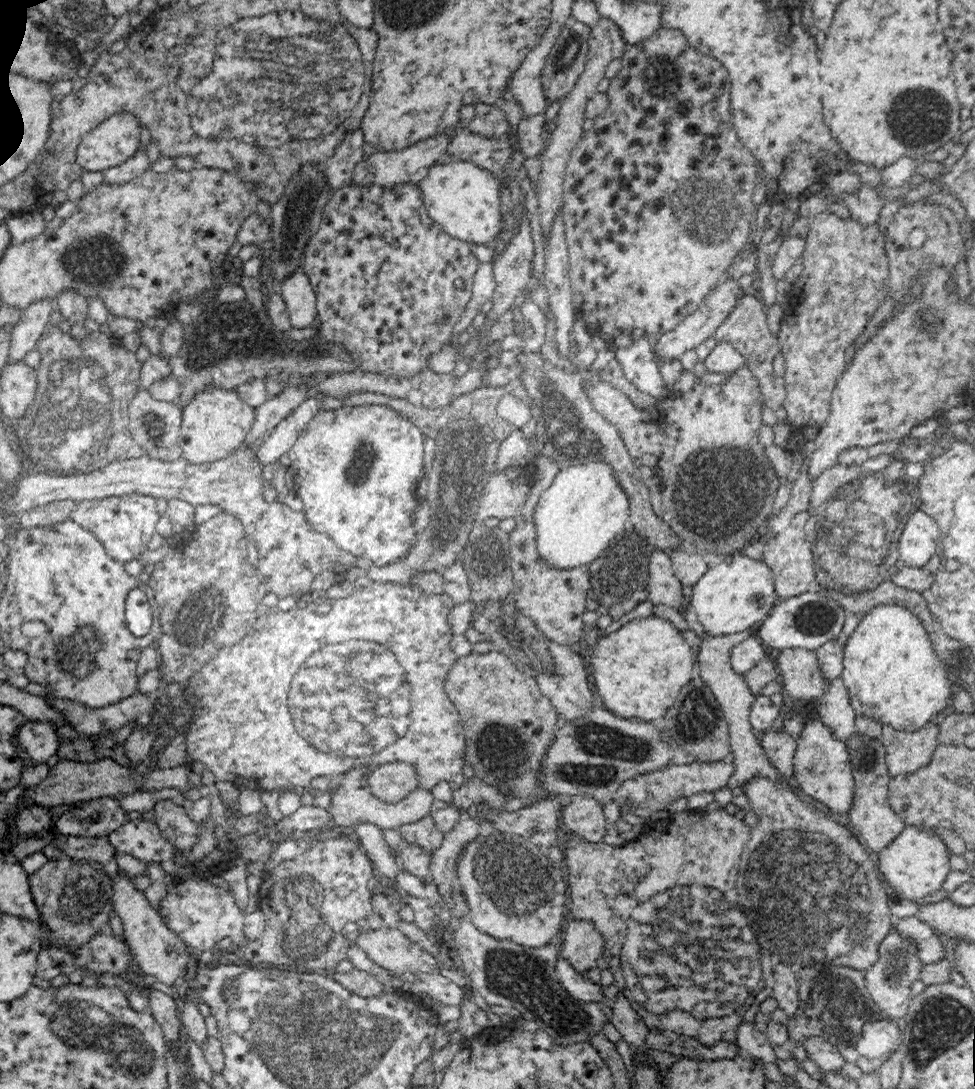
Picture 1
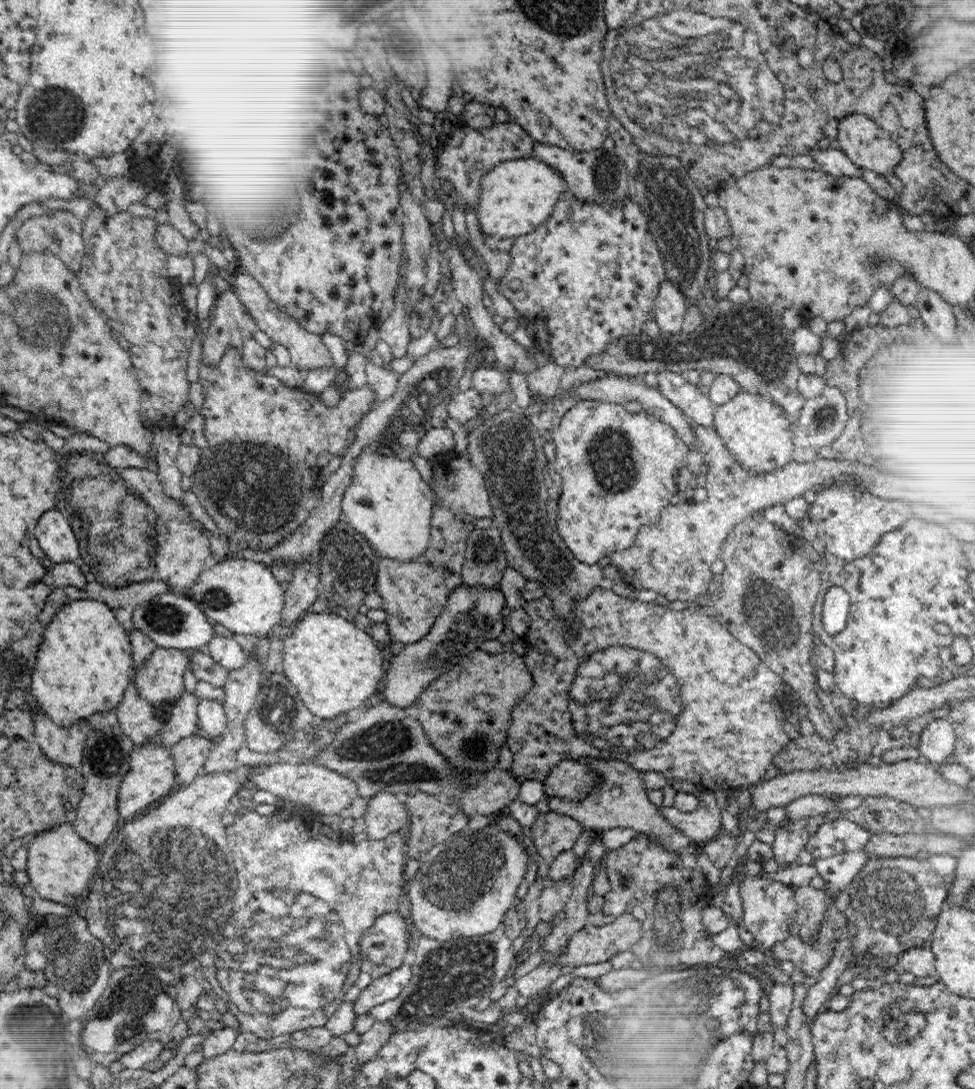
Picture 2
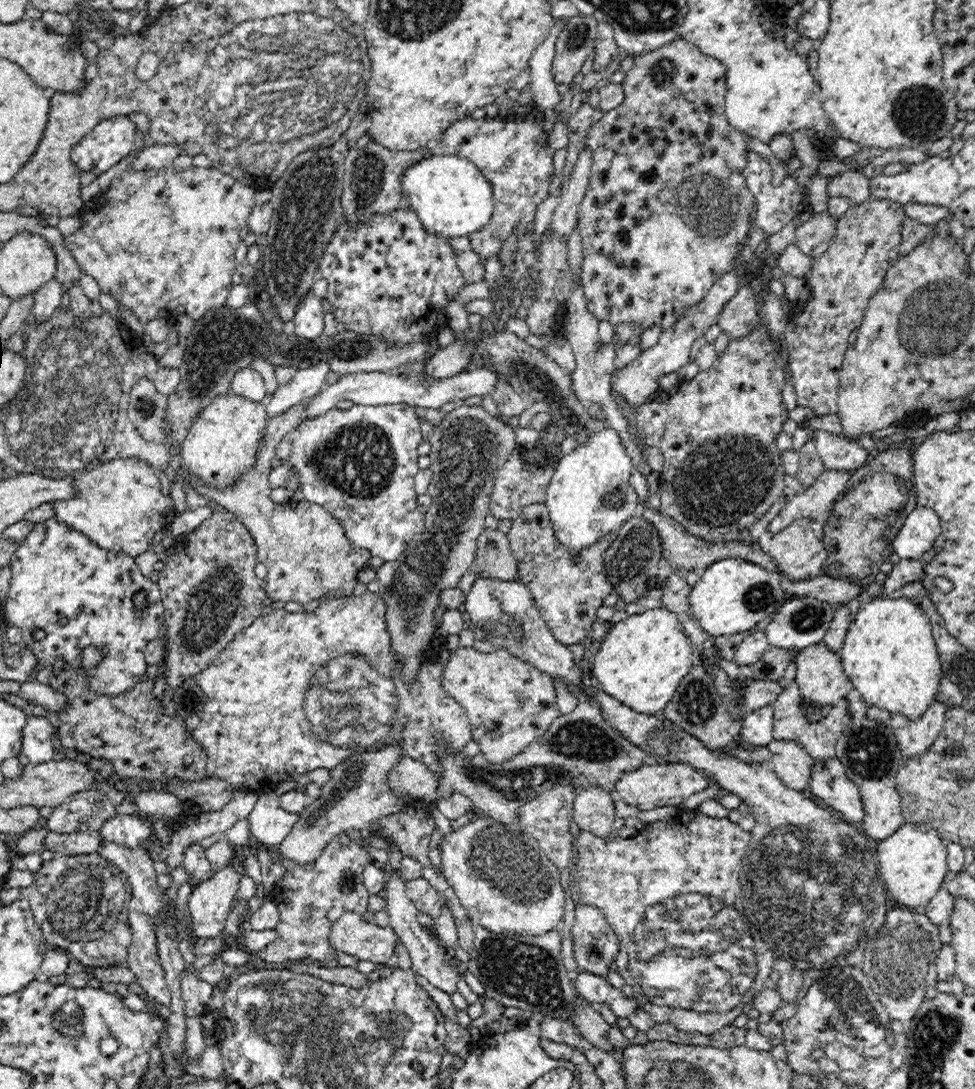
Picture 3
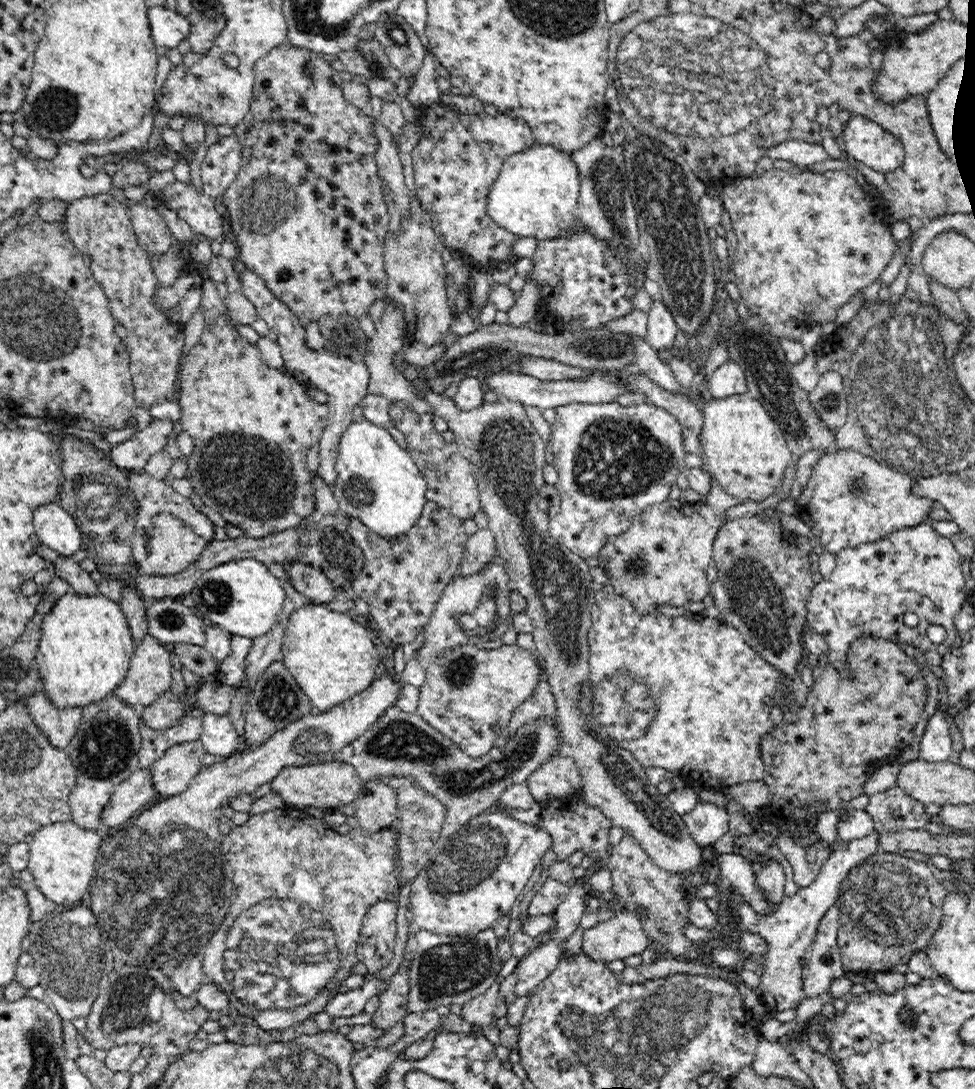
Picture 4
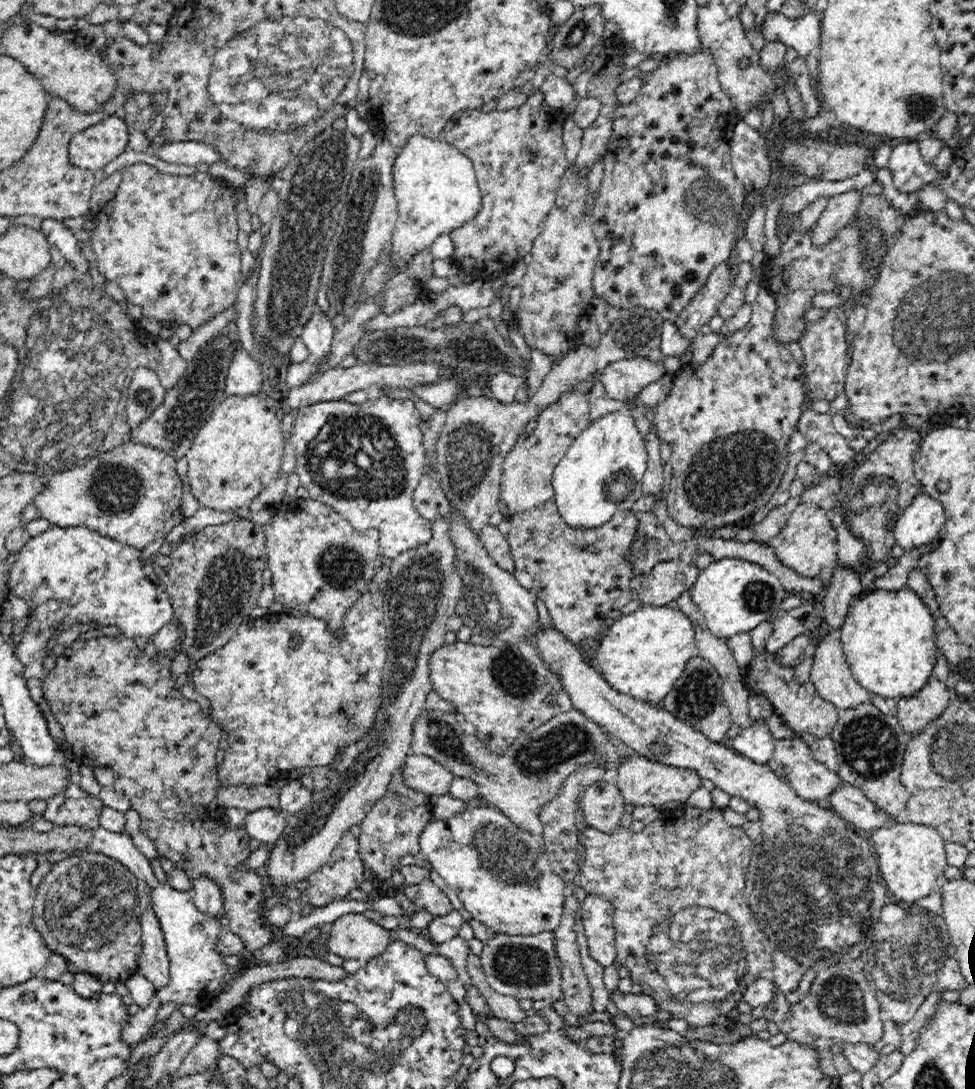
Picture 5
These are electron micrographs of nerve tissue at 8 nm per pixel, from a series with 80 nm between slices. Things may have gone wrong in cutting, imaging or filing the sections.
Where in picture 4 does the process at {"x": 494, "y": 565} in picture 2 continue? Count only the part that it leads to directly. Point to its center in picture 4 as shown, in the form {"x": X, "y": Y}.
{"x": 481, "y": 550}

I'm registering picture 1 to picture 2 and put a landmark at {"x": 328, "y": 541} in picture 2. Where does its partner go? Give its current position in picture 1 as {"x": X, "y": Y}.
{"x": 646, "y": 541}

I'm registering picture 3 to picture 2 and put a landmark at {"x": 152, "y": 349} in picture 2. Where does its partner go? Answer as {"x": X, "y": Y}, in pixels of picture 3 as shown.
{"x": 822, "y": 349}

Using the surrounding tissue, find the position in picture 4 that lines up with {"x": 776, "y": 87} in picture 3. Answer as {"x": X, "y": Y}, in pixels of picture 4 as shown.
{"x": 198, "y": 87}

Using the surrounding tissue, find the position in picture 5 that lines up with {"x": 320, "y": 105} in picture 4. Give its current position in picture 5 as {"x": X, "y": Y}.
{"x": 654, "y": 105}

